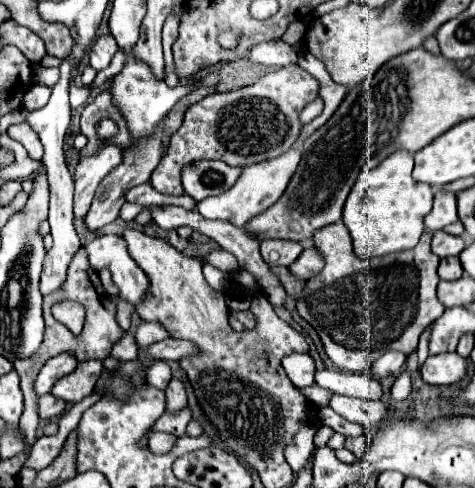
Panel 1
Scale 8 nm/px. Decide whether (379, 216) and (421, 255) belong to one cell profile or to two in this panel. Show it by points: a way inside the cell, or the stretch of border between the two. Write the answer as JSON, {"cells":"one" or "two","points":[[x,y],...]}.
{"cells":"two","points":[[341,221],[344,221],[350,233],[353,251],[358,258],[363,259],[374,259],[386,254],[411,250],[418,245],[425,230],[433,233]]}

